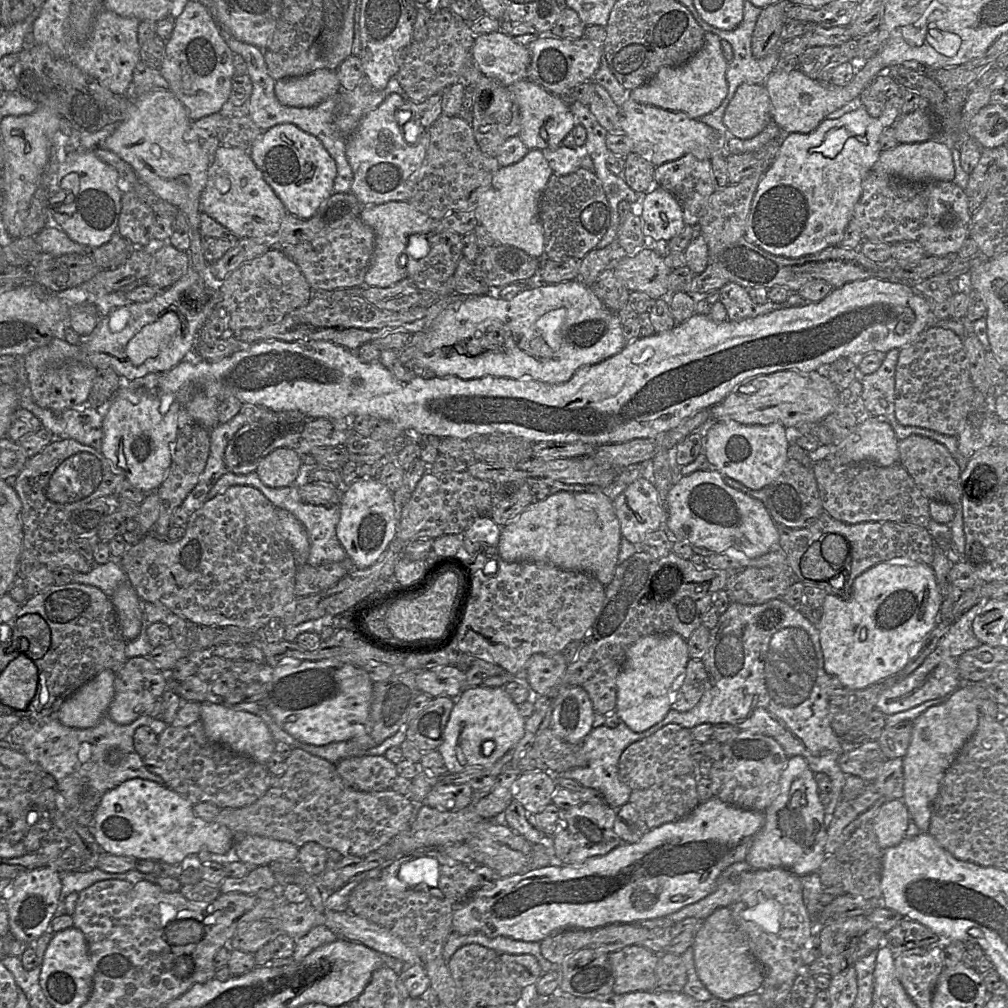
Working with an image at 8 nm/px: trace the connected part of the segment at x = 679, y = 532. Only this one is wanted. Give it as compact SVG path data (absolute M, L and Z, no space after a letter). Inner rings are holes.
M718 470L695 471L672 486L668 493L666 526L676 541L684 540L718 554L734 548L749 558L756 558L779 549L777 524L765 504L727 485Z

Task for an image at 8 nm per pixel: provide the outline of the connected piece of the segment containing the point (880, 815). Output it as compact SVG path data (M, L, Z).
M892 800L882 805L871 821L880 848L885 850L898 845L906 837L910 821L902 800Z

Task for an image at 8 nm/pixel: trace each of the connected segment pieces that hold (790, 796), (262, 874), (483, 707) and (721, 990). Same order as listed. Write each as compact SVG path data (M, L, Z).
M802 756L788 758L779 780L778 793L764 811L764 825L755 836L745 858L745 862L753 869L784 868L802 877L817 873L821 867L825 860L827 828L814 774Z
M258 866L243 877L226 877L219 885L221 893L254 894L260 890L273 889L277 885L271 868Z
M467 686L455 700L444 739L438 748L449 773L467 768L490 767L524 735L526 719L502 687Z
M729 908L708 916L696 931L693 957L697 976L713 998L729 1001L761 990L764 971L755 958L746 934L735 923Z

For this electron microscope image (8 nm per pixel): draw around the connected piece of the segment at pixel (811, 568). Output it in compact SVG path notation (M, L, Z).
M814 542L801 558L800 568L802 574L814 581L829 580L839 574L848 577L851 564L850 549L849 553L841 566L832 566L822 555L821 542Z

